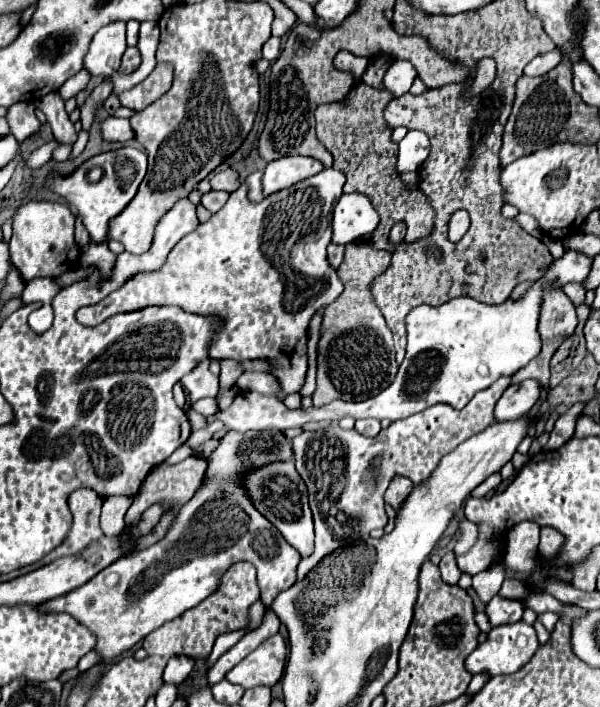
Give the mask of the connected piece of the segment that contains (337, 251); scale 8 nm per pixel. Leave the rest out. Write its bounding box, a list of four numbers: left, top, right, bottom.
[328,244,344,268]

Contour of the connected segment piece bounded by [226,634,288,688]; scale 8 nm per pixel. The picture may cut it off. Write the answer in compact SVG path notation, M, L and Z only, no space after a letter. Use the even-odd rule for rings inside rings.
M280 634L270 636L264 640L250 656L246 656L232 672L228 672L228 680L232 684L240 684L242 688L254 688L260 684L274 686L282 672L284 672L284 660L286 660L286 642Z

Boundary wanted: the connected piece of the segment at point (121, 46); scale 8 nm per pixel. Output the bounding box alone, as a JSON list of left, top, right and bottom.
[84,20,126,76]

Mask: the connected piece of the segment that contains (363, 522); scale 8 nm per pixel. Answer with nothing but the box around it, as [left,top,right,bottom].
[292,378,510,582]

